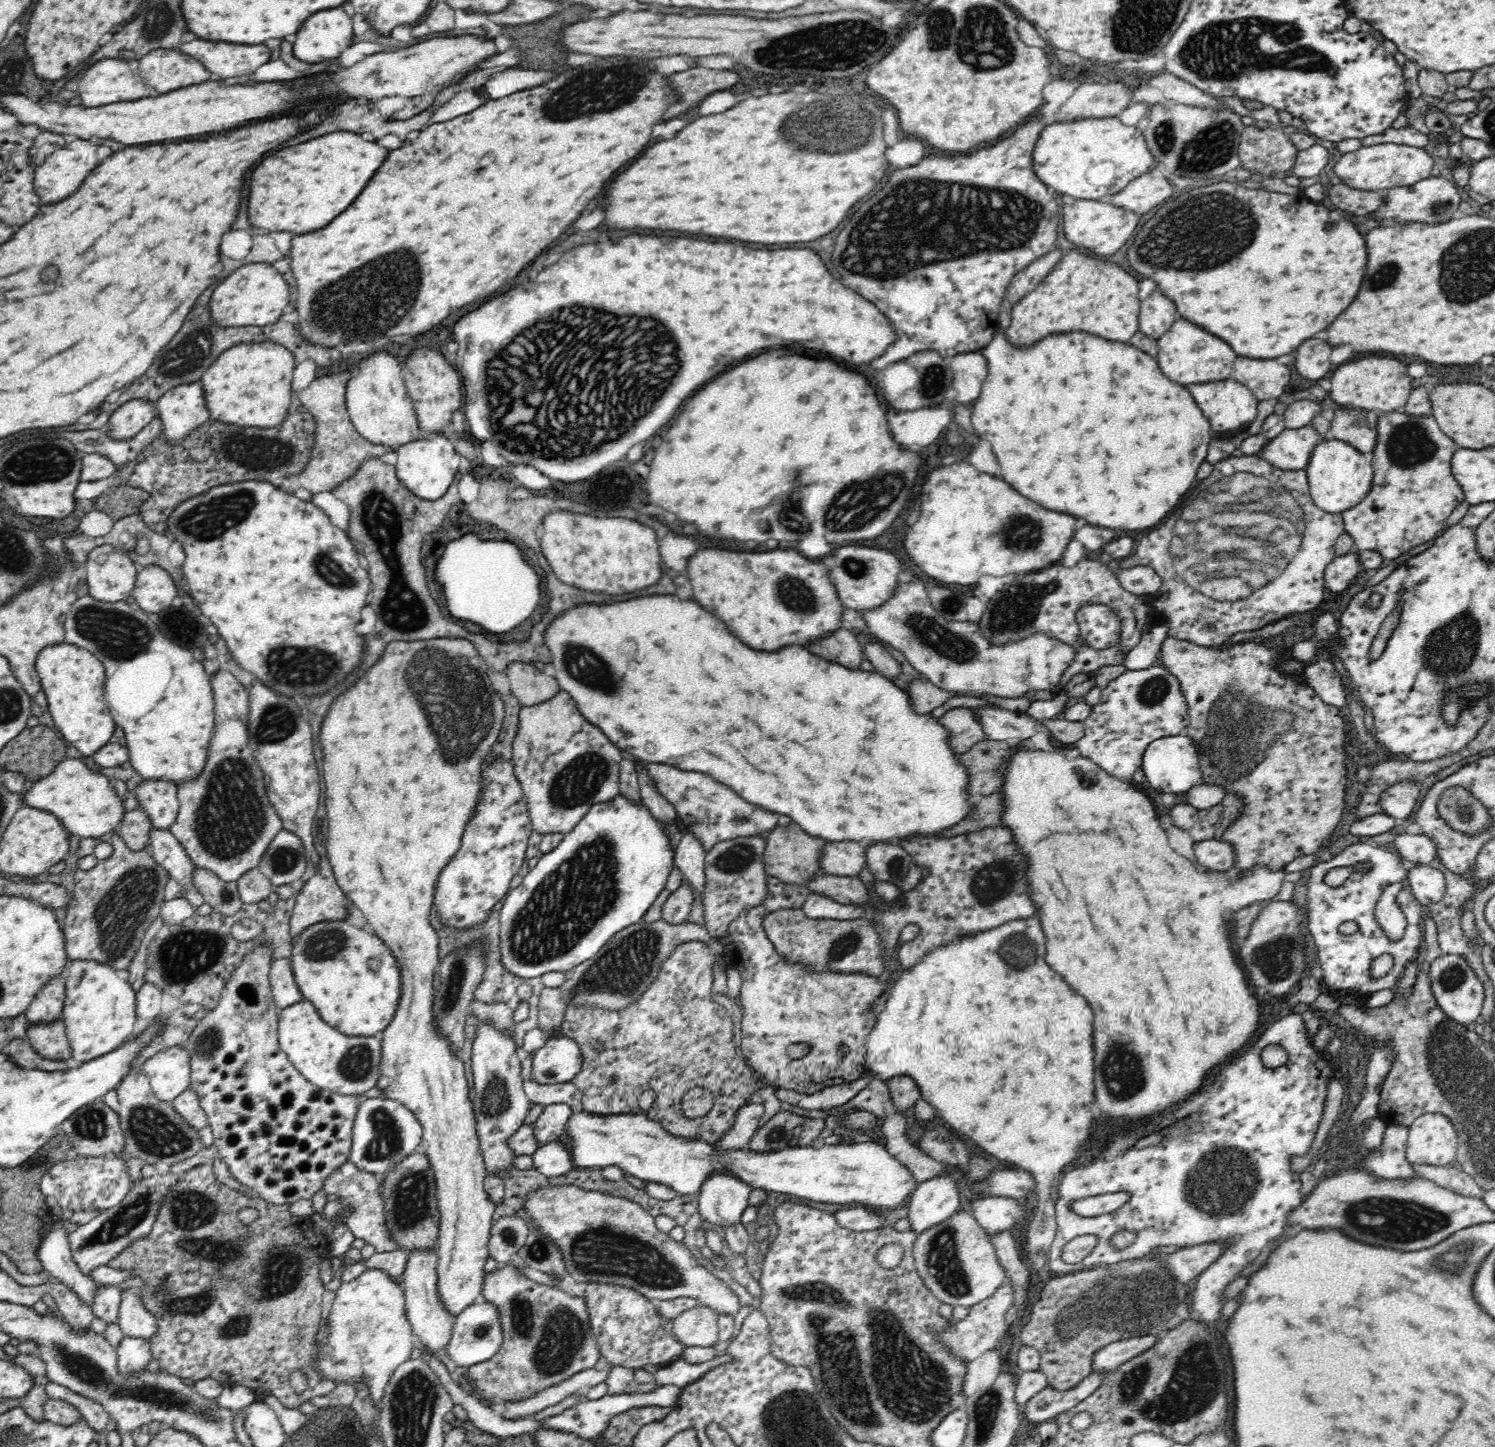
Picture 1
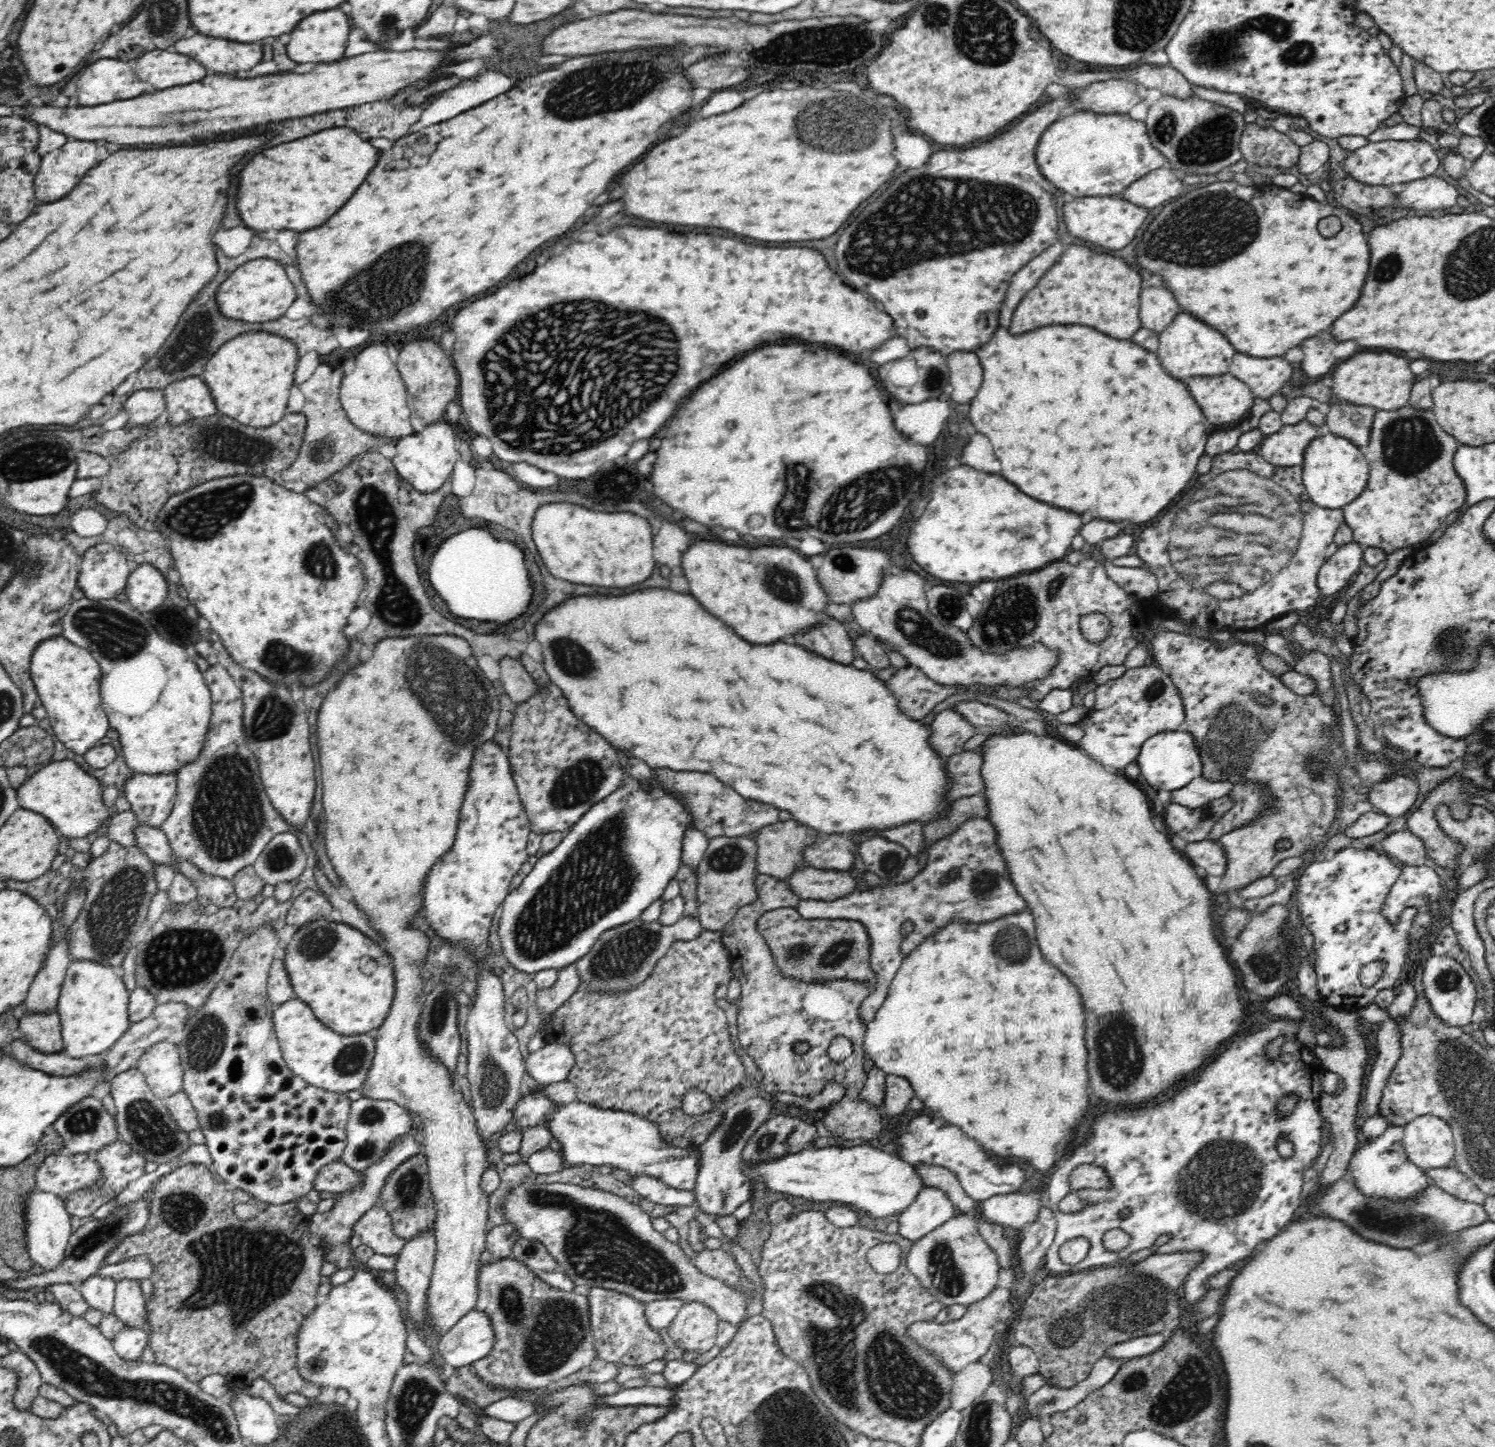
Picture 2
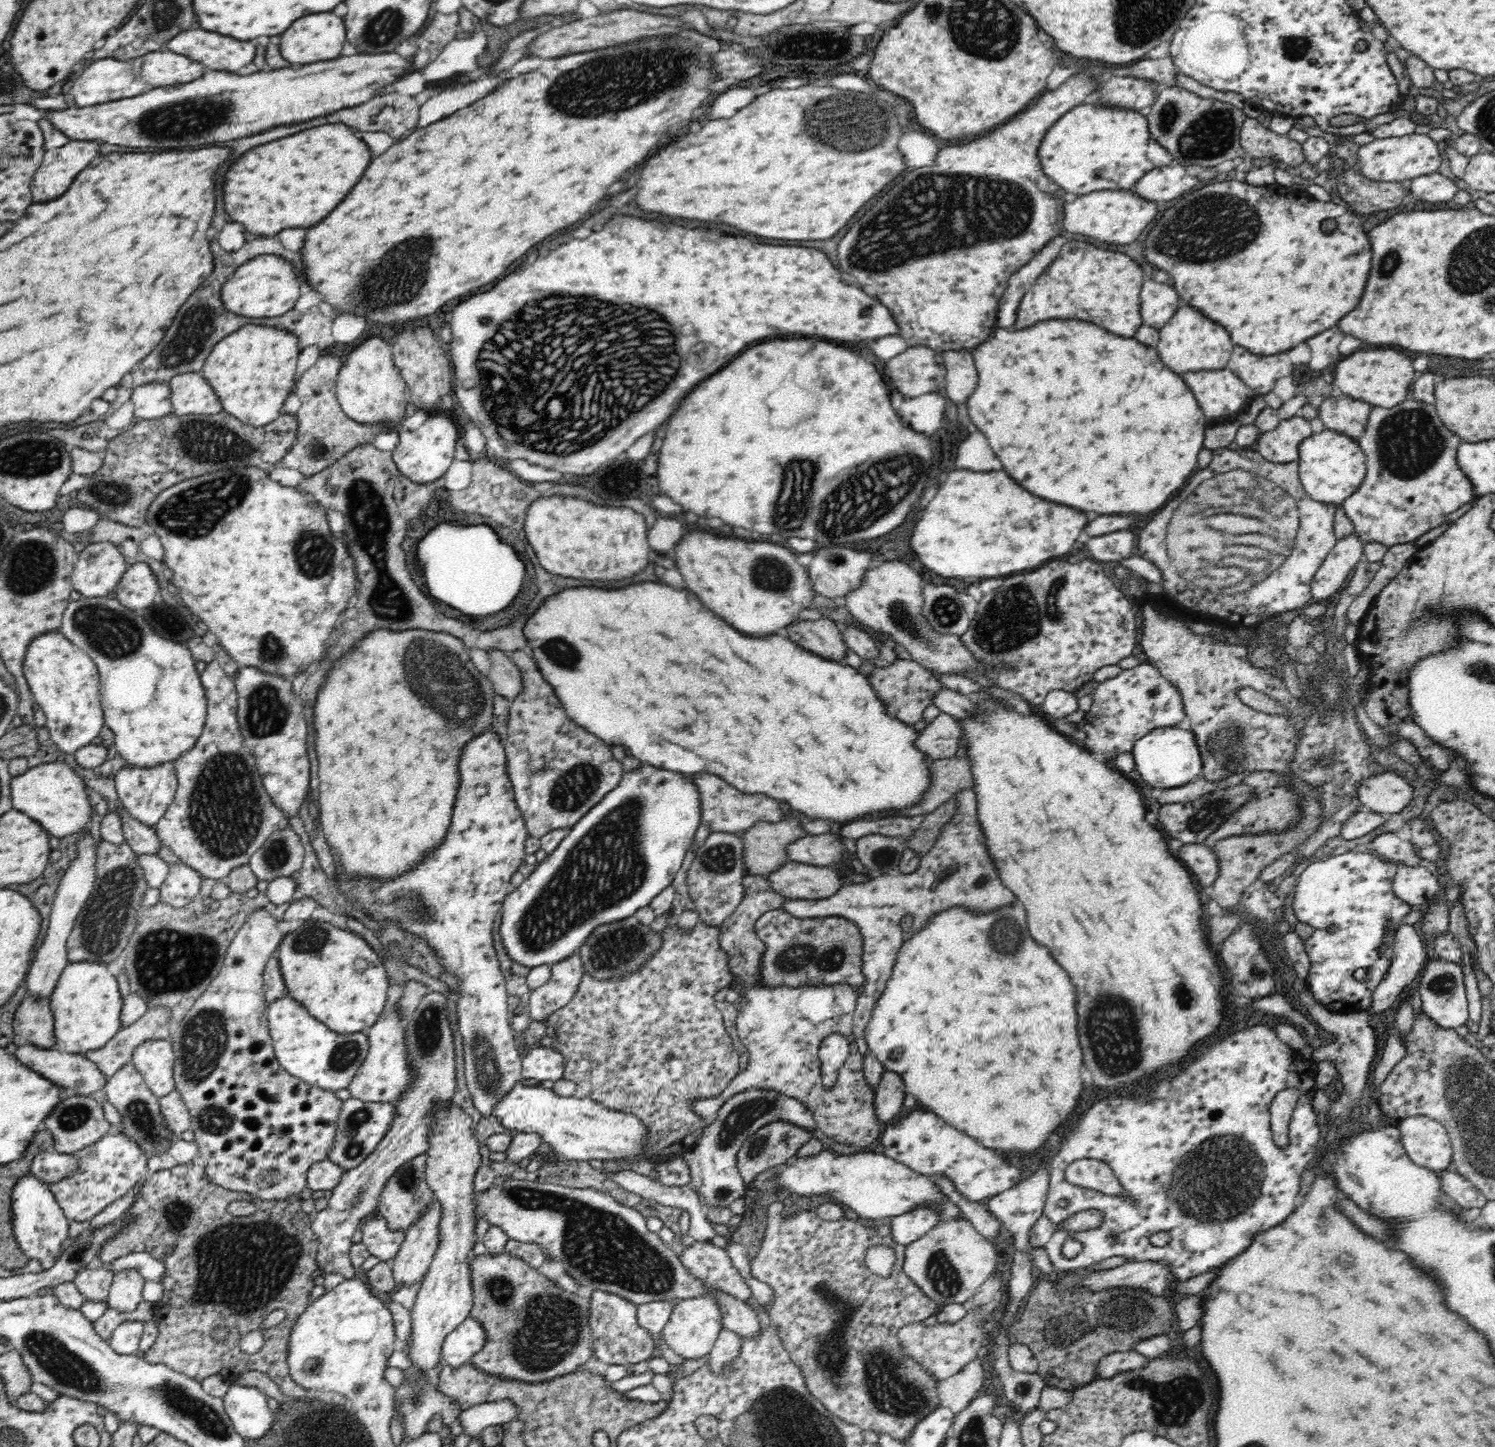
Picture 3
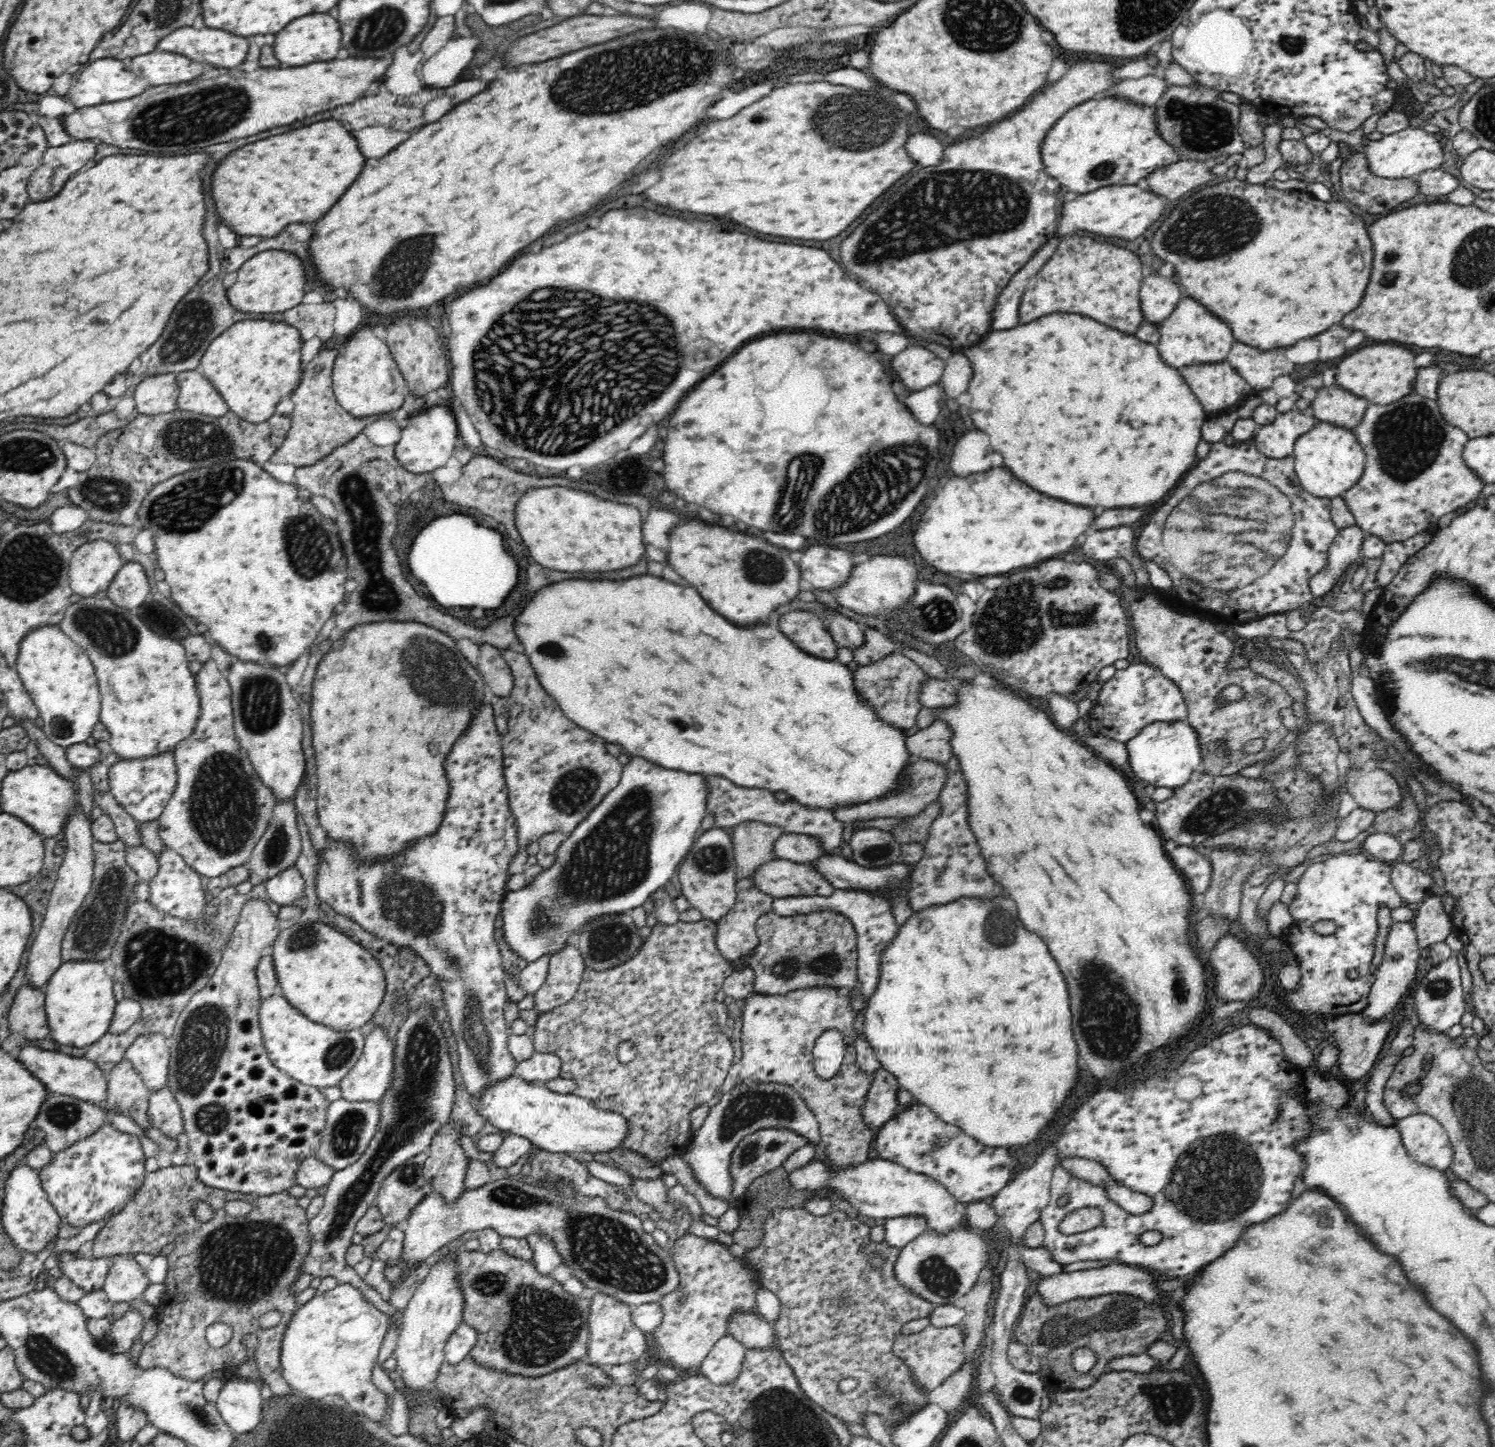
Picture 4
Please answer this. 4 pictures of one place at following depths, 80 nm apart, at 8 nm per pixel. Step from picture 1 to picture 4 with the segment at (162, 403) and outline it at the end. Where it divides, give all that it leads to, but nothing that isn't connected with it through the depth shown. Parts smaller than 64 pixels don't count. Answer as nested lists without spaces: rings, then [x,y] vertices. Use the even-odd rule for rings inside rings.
[[[197,369],[177,373],[178,409],[219,417],[229,410],[216,387]]]

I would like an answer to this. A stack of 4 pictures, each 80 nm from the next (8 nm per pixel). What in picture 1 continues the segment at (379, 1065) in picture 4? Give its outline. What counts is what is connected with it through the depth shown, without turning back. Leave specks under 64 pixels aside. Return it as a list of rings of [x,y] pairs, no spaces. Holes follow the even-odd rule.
[[[434,638],[434,640],[414,640],[414,642],[402,642],[402,640],[390,642],[384,648],[380,660],[372,668],[368,668],[364,676],[360,676],[344,694],[340,694],[330,704],[330,710],[328,710],[328,714],[326,714],[324,722],[322,722],[322,728],[320,728],[320,744],[322,744],[322,750],[324,750],[323,776],[324,784],[326,784],[326,813],[328,813],[326,814],[328,817],[327,838],[324,844],[326,854],[333,868],[337,883],[348,897],[350,904],[356,906],[362,912],[366,922],[374,928],[375,934],[378,935],[378,938],[381,938],[386,947],[392,951],[396,961],[398,961],[400,980],[402,981],[402,984],[400,984],[400,1000],[398,1000],[396,1012],[394,1012],[390,1024],[387,1024],[382,1033],[378,1035],[380,1045],[382,1045],[382,1054],[380,1054],[380,1076],[376,1078],[374,1087],[380,1089],[380,1098],[400,1101],[406,1108],[409,1108],[422,1125],[424,1152],[426,1152],[425,1156],[429,1159],[431,1170],[435,1175],[435,1197],[440,1216],[438,1239],[436,1239],[436,1254],[438,1257],[436,1272],[437,1292],[438,1297],[441,1299],[442,1307],[454,1318],[457,1318],[464,1309],[477,1303],[482,1296],[482,1287],[485,1282],[484,1264],[486,1264],[486,1258],[489,1256],[487,1246],[493,1226],[495,1205],[485,1190],[485,1175],[488,1172],[479,1145],[477,1120],[475,1119],[471,1097],[468,1096],[468,1082],[466,1081],[466,1074],[464,1074],[464,1067],[462,1067],[462,1062],[456,1055],[450,1053],[448,1041],[444,1037],[440,1037],[436,1033],[436,1029],[434,1029],[432,998],[434,998],[435,983],[437,981],[436,972],[439,967],[439,938],[434,928],[430,925],[430,912],[432,912],[432,905],[434,904],[434,884],[438,880],[438,872],[448,864],[450,858],[460,848],[464,824],[466,824],[468,816],[471,815],[473,807],[479,800],[480,768],[482,767],[482,762],[484,762],[486,754],[490,752],[493,745],[497,742],[504,720],[504,706],[500,696],[497,695],[497,692],[491,686],[491,682],[486,674],[486,666],[483,666],[483,663],[484,660],[478,655],[476,647],[468,640]]]

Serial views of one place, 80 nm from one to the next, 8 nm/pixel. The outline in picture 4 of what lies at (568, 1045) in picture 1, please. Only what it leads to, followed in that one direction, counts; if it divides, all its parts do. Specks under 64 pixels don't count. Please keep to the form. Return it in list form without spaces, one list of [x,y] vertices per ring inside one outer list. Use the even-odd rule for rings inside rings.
[[[535,1052],[528,1060],[516,1065],[514,1073],[531,1083],[552,1080],[560,1074],[561,1060],[554,1053]]]

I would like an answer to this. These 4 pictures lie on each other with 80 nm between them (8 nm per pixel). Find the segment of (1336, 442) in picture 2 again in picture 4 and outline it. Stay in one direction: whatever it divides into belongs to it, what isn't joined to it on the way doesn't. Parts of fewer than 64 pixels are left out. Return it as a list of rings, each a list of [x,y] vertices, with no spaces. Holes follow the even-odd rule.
[[[1317,421],[1306,434],[1294,440],[1292,456],[1294,470],[1302,486],[1314,496],[1334,498],[1341,496],[1360,480],[1366,462],[1366,453],[1354,431],[1329,422]]]

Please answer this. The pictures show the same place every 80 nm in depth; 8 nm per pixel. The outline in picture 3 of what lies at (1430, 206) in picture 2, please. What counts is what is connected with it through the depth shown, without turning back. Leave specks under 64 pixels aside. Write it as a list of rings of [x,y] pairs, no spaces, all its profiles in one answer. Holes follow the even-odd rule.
[[[1438,171],[1411,179],[1410,184],[1410,194],[1414,200],[1426,201],[1430,204],[1447,203],[1453,200],[1458,190],[1454,181]]]

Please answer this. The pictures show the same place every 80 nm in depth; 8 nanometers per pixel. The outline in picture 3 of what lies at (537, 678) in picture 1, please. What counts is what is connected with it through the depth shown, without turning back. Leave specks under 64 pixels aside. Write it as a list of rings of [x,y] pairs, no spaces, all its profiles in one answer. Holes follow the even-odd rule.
[[[497,648],[486,650],[489,660],[490,671],[487,678],[496,694],[506,699],[514,699],[522,692],[522,676],[516,663],[507,652],[502,652]]]

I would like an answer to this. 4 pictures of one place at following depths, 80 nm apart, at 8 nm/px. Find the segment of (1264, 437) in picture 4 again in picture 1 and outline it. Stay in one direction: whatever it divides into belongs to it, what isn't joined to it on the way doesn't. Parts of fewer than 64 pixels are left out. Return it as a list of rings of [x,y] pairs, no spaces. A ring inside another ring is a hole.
[[[1311,424],[1285,428],[1264,444],[1258,456],[1282,470],[1305,470],[1309,455],[1320,439],[1319,432]]]

